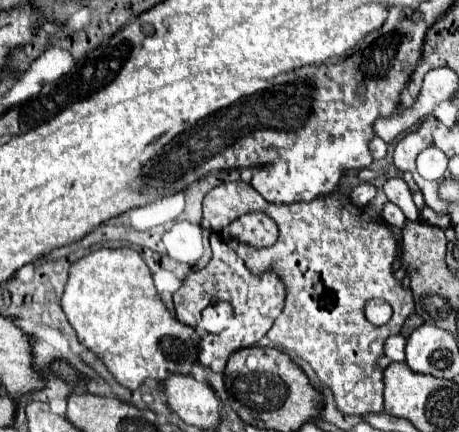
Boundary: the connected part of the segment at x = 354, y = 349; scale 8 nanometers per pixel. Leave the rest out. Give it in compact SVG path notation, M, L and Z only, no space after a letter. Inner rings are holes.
M232 182L232 184L220 184L208 196L204 198L204 220L202 226L220 232L224 226L228 226L232 220L250 214L250 212L262 212L270 216L278 226L278 240L270 248L242 248L244 254L242 260L248 264L252 272L262 270L276 270L282 272L282 280L286 284L286 304L274 326L268 330L268 338L274 342L280 350L294 350L300 358L304 358L314 372L318 374L320 382L328 386L334 394L336 408L344 414L360 414L360 412L380 412L382 410L382 370L376 366L376 360L384 354L382 346L384 340L392 334L398 334L406 318L414 312L414 298L410 288L404 288L402 282L392 278L392 264L396 258L398 244L384 220L380 218L380 212L376 212L372 206L354 206L350 204L350 198L346 194L332 192L324 198L316 198L312 202L296 202L296 204L272 204L264 200L252 186ZM380 298L386 300L394 316L384 326L374 326L364 316L364 308L368 300Z

